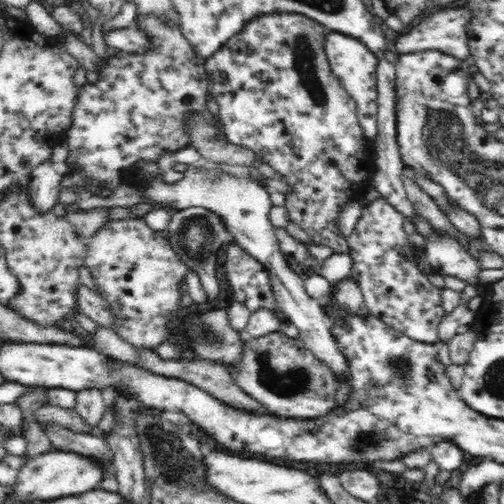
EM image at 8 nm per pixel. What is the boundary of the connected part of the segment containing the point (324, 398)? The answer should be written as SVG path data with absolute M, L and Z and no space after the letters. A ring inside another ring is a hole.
M272 332L256 339L246 338L242 349L242 358L237 365L231 367L235 383L246 391L254 400L264 404L272 414L290 416L293 419L315 419L336 409L336 391L339 380L330 367L302 343L298 338L288 338L282 332Z

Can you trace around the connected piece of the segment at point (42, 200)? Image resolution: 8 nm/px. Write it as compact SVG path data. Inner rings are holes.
M50 158L42 164L38 164L30 174L28 190L30 203L40 213L52 211L59 202L59 193L62 187L63 175L52 165Z

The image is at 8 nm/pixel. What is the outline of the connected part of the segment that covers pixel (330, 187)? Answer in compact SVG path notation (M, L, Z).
M272 13L266 16L257 16L246 23L246 26L236 36L239 42L239 48L234 52L226 52L226 50L218 50L214 52L210 58L205 59L205 69L209 78L209 94L218 103L220 126L223 130L226 139L230 143L239 147L249 148L250 151L256 153L256 157L263 163L269 164L276 172L283 176L283 180L293 188L293 191L286 196L285 208L288 210L290 221L296 223L301 229L304 229L315 244L328 246L334 254L342 254L349 250L349 242L338 229L338 215L342 212L342 208L353 198L361 195L364 190L366 179L372 174L372 152L364 152L366 150L367 138L363 136L356 110L354 99L344 90L340 84L338 77L331 71L326 51L324 51L324 38L326 38L328 30L320 23L308 18L307 16L298 13Z

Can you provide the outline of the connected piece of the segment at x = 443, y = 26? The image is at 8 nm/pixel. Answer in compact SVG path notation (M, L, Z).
M464 6L435 12L424 17L408 33L404 33L393 40L391 48L396 49L399 52L399 56L424 51L446 52L446 54L464 62L466 57L471 54L468 36L466 36L466 26L470 22L470 16L470 9L466 9Z

